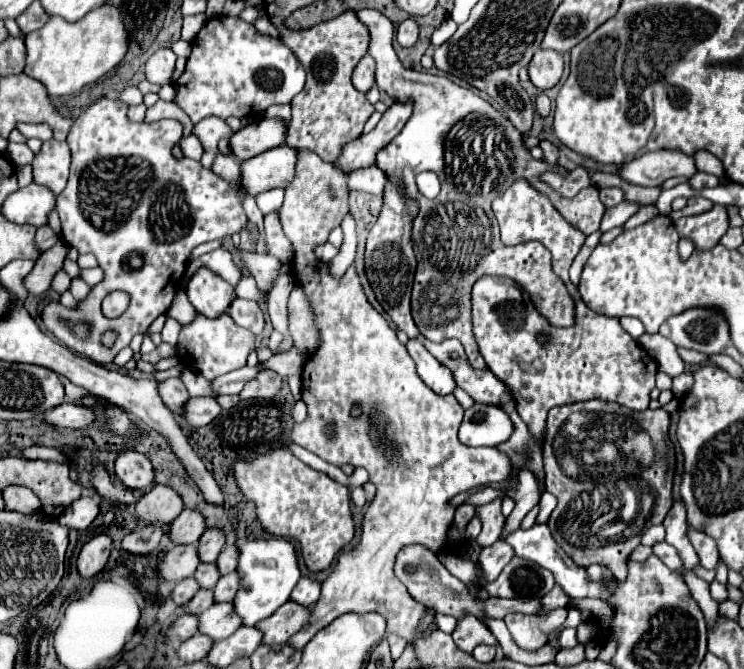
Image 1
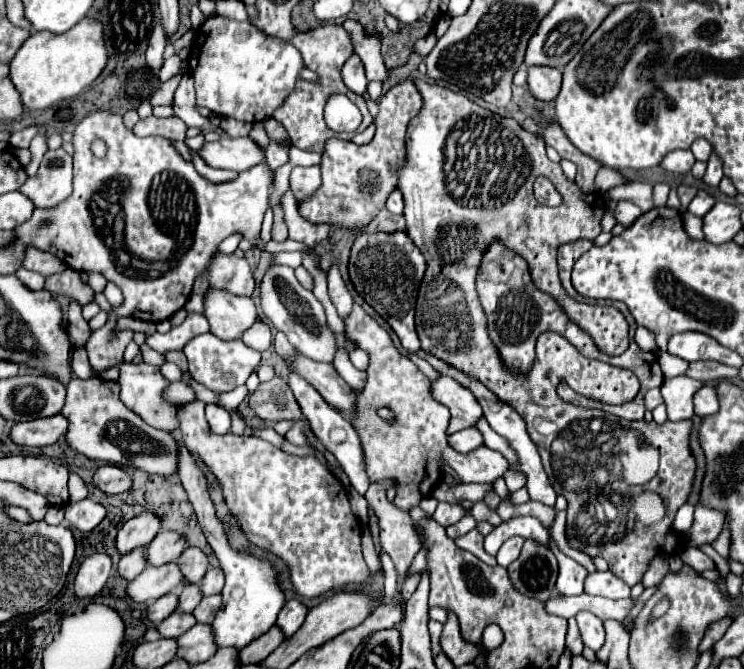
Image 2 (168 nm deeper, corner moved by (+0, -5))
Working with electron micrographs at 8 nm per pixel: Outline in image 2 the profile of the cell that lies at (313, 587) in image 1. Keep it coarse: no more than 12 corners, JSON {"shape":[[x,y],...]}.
{"shape":[[299,600],[281,608],[275,626],[285,638],[301,628],[307,608]]}

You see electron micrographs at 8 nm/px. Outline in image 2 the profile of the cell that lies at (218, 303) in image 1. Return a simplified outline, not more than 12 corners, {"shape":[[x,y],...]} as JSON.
{"shape":[[205,294],[217,338],[239,340],[259,316],[251,298]]}

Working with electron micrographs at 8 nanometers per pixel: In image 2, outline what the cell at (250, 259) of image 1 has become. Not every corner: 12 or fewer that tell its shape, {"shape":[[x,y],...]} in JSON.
{"shape":[[271,266],[261,310],[303,356],[333,364],[337,336],[293,268]]}

